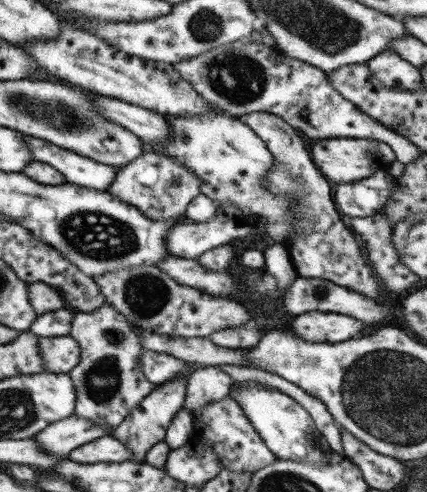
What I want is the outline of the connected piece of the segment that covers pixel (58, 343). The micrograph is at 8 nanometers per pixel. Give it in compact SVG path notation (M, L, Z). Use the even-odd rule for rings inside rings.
M70 336L40 339L40 359L44 361L44 372L67 374L78 364L80 348Z

